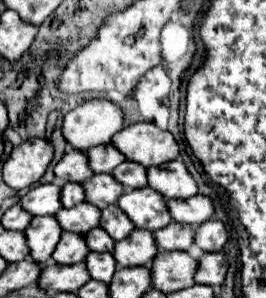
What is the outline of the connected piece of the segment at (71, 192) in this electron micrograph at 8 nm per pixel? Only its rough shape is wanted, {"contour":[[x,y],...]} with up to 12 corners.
{"contour":[[64,183],[60,199],[66,209],[86,199],[80,183]]}

